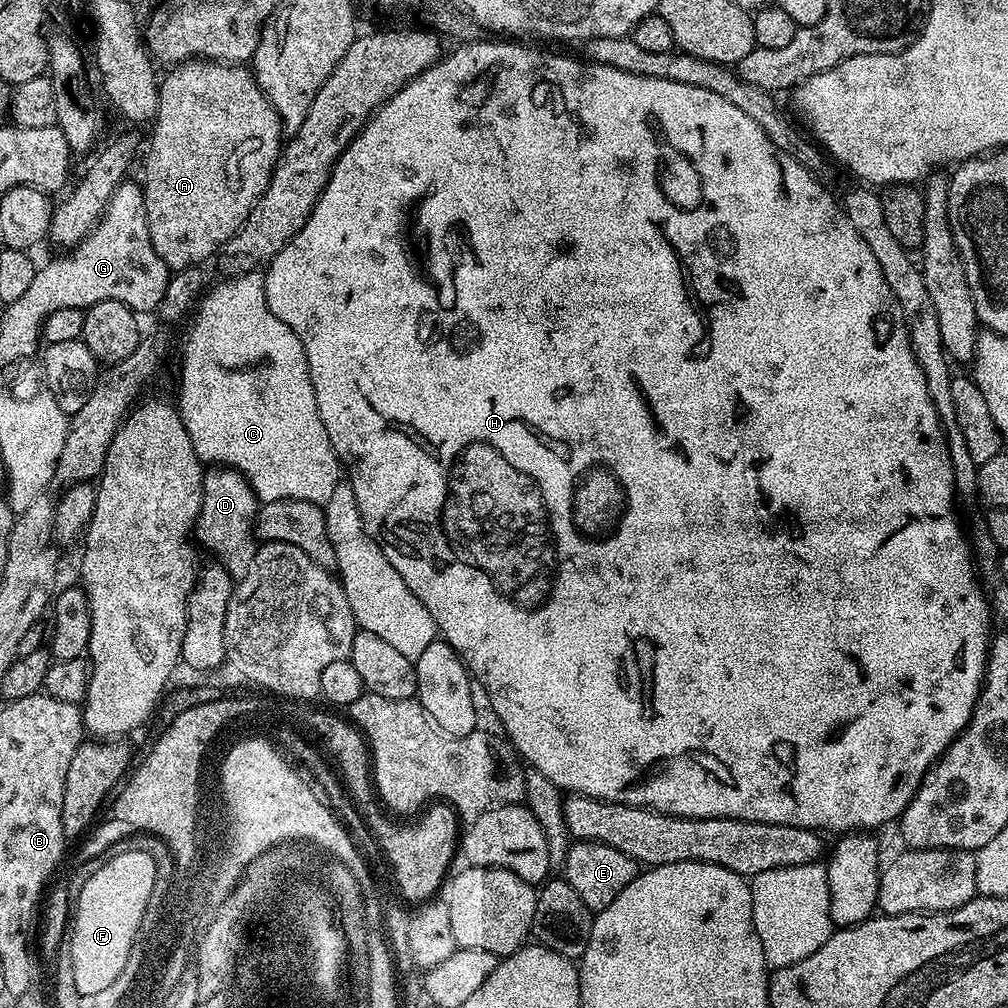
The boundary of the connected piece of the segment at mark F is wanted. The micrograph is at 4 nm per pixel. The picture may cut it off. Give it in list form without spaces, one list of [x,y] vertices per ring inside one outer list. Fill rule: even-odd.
[[[131,851],[111,858],[106,866],[99,867],[83,881],[80,893],[74,896],[74,911],[70,916],[70,943],[68,951],[73,955],[74,983],[80,996],[98,994],[98,990],[106,990],[118,974],[122,974],[122,966],[133,959],[132,947],[138,944],[143,926],[143,915],[146,914],[156,880],[156,861],[148,853]]]

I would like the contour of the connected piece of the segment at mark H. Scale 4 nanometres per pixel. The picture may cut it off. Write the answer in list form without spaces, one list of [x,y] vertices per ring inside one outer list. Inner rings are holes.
[[[488,38],[488,39],[492,39],[492,40],[476,40],[476,39],[473,39],[473,40],[472,40],[472,41],[471,41],[471,42],[464,42],[464,43],[461,43],[461,44],[464,44],[464,45],[462,45],[462,46],[461,46],[461,48],[456,48],[456,49],[454,49],[454,50],[453,50],[453,52],[452,52],[452,53],[450,53],[450,54],[449,54],[449,56],[448,56],[448,53],[447,53],[447,54],[444,54],[444,55],[441,55],[441,57],[440,57],[440,59],[439,59],[439,60],[438,60],[438,61],[437,61],[437,63],[436,63],[436,64],[434,64],[434,65],[433,65],[433,66],[431,66],[431,67],[430,67],[430,68],[428,68],[428,69],[426,69],[426,70],[425,70],[425,72],[424,72],[424,73],[422,73],[422,74],[421,74],[421,75],[420,75],[420,76],[418,76],[418,77],[414,77],[414,79],[413,79],[413,80],[412,80],[412,81],[411,81],[411,82],[409,82],[409,83],[408,83],[408,84],[407,84],[407,85],[405,85],[405,87],[404,87],[404,88],[402,88],[402,89],[400,89],[400,90],[398,90],[398,92],[397,92],[397,93],[396,93],[396,94],[394,94],[394,95],[393,95],[393,96],[392,96],[392,97],[390,97],[390,99],[389,99],[389,100],[388,100],[388,101],[386,101],[386,103],[385,103],[385,104],[383,104],[383,105],[381,105],[381,107],[380,107],[380,108],[379,108],[379,109],[377,109],[377,110],[376,110],[376,111],[375,111],[375,112],[374,112],[374,113],[372,113],[372,116],[371,116],[371,117],[369,117],[369,119],[368,119],[368,120],[367,120],[367,124],[365,124],[365,125],[364,125],[364,127],[363,127],[363,128],[362,128],[362,129],[361,129],[361,131],[360,131],[360,132],[359,132],[359,133],[357,133],[357,135],[356,135],[356,136],[355,136],[355,137],[353,137],[353,139],[352,139],[352,140],[351,140],[351,141],[350,141],[350,142],[349,142],[349,144],[348,144],[348,145],[347,145],[347,146],[346,146],[346,148],[345,148],[345,150],[344,150],[344,152],[343,152],[343,153],[342,153],[342,154],[341,154],[341,156],[340,156],[340,157],[338,157],[338,158],[337,158],[337,162],[336,162],[336,164],[335,164],[335,165],[334,165],[334,166],[333,166],[333,168],[332,168],[332,173],[331,173],[331,174],[330,174],[330,176],[329,176],[329,181],[328,181],[328,182],[326,182],[326,186],[325,186],[325,188],[324,188],[324,189],[323,189],[323,190],[322,190],[322,192],[321,192],[321,196],[320,196],[320,197],[319,197],[319,198],[318,198],[318,200],[317,200],[317,204],[316,204],[316,205],[315,205],[315,206],[314,206],[314,208],[313,208],[313,212],[312,212],[312,213],[311,213],[311,214],[310,214],[310,216],[309,216],[309,218],[308,218],[308,221],[307,221],[307,222],[305,222],[305,225],[304,225],[304,226],[302,226],[302,228],[301,228],[301,229],[300,229],[300,230],[298,230],[298,232],[297,232],[297,234],[296,234],[296,236],[295,236],[295,237],[293,237],[293,239],[292,239],[292,240],[291,240],[291,241],[290,241],[290,242],[289,242],[289,244],[288,244],[288,245],[287,245],[287,246],[286,246],[286,247],[285,247],[285,248],[284,248],[284,249],[283,249],[283,250],[282,250],[282,251],[281,251],[281,252],[280,252],[280,253],[278,253],[278,254],[277,254],[277,256],[276,256],[276,257],[274,257],[274,258],[273,258],[273,260],[272,260],[272,262],[271,262],[271,263],[270,263],[270,264],[268,264],[268,266],[267,266],[267,268],[266,268],[266,271],[265,271],[265,272],[264,272],[264,273],[263,273],[263,277],[264,277],[264,293],[265,293],[265,294],[266,294],[266,302],[267,302],[267,303],[268,303],[268,305],[269,305],[269,306],[270,306],[270,310],[274,310],[274,314],[275,314],[275,315],[276,315],[276,316],[277,316],[277,317],[278,317],[278,318],[282,318],[282,322],[286,322],[286,326],[290,326],[290,330],[294,330],[294,334],[298,334],[298,338],[299,338],[299,339],[300,339],[300,341],[301,341],[301,342],[302,342],[302,346],[303,346],[303,347],[304,347],[304,349],[305,349],[305,350],[306,350],[306,362],[307,362],[307,363],[308,363],[308,369],[309,369],[309,370],[310,370],[310,382],[311,382],[311,383],[312,383],[312,385],[313,385],[313,386],[314,386],[314,398],[315,398],[315,399],[316,399],[316,401],[317,401],[317,402],[318,402],[318,414],[322,414],[322,422],[323,422],[323,423],[324,423],[324,425],[325,425],[325,426],[326,426],[326,434],[330,434],[330,442],[331,442],[331,443],[332,443],[332,445],[333,445],[333,446],[334,446],[334,450],[335,450],[335,451],[336,451],[336,455],[337,455],[337,456],[339,456],[339,457],[340,457],[340,459],[341,459],[341,461],[342,461],[342,464],[343,464],[343,467],[344,467],[344,468],[345,468],[345,469],[346,469],[346,476],[347,476],[347,479],[348,479],[348,480],[349,480],[349,481],[350,481],[350,483],[351,483],[351,486],[352,486],[352,489],[353,489],[353,490],[354,490],[354,494],[355,494],[355,495],[356,495],[356,505],[357,505],[357,506],[358,506],[358,514],[359,514],[359,515],[360,515],[360,517],[361,517],[361,518],[362,518],[362,522],[363,522],[363,523],[364,523],[364,528],[365,528],[365,530],[367,530],[367,532],[369,532],[369,534],[371,534],[371,535],[372,535],[372,536],[373,536],[373,538],[375,538],[375,539],[376,539],[376,541],[377,541],[377,542],[378,542],[378,546],[382,546],[382,554],[386,554],[386,558],[390,558],[390,566],[394,566],[394,570],[398,570],[398,574],[402,574],[402,582],[406,582],[406,586],[410,586],[410,590],[411,590],[411,591],[412,591],[412,593],[413,593],[413,594],[414,594],[414,598],[418,598],[418,602],[422,602],[422,603],[423,603],[423,604],[424,604],[424,605],[425,605],[425,606],[426,606],[426,610],[430,610],[430,618],[434,618],[434,622],[435,622],[435,623],[436,623],[436,630],[437,630],[437,633],[439,633],[439,635],[440,635],[440,636],[441,636],[441,637],[442,637],[442,639],[444,639],[444,640],[445,640],[445,642],[447,642],[447,643],[448,643],[448,644],[449,644],[449,645],[450,645],[450,646],[451,646],[451,647],[452,647],[452,648],[453,648],[453,650],[454,650],[454,651],[456,651],[456,652],[457,652],[457,654],[458,654],[458,655],[460,655],[460,658],[461,658],[461,660],[463,660],[463,662],[464,662],[464,666],[465,666],[465,668],[467,668],[467,669],[468,669],[468,671],[469,671],[469,673],[470,673],[470,676],[471,676],[471,679],[472,679],[472,680],[473,680],[473,681],[475,681],[475,683],[478,683],[478,684],[480,684],[480,685],[481,685],[481,686],[482,686],[482,687],[484,687],[484,689],[485,689],[485,690],[486,690],[486,694],[487,694],[487,695],[488,695],[488,703],[487,703],[487,707],[488,707],[488,708],[489,708],[489,709],[491,709],[491,708],[492,708],[492,712],[493,712],[493,714],[494,714],[494,715],[496,715],[496,716],[497,716],[497,718],[498,718],[498,719],[500,719],[500,724],[501,724],[501,726],[502,726],[502,727],[504,727],[504,728],[505,728],[505,730],[504,730],[504,729],[503,729],[503,731],[504,731],[504,732],[505,732],[505,733],[506,733],[506,736],[507,736],[507,739],[508,739],[508,740],[509,740],[509,741],[510,741],[510,743],[511,743],[511,745],[512,745],[512,747],[513,747],[513,749],[515,749],[515,751],[516,751],[516,752],[517,752],[517,753],[518,753],[518,756],[519,756],[519,759],[520,759],[520,760],[521,760],[521,761],[523,761],[523,763],[524,763],[524,764],[525,764],[525,765],[527,765],[527,767],[529,767],[529,768],[533,768],[533,769],[534,769],[534,770],[536,770],[536,771],[540,771],[540,772],[541,772],[541,773],[542,773],[542,774],[544,774],[544,775],[545,775],[545,776],[546,776],[546,778],[548,778],[548,779],[549,779],[549,780],[550,780],[550,782],[552,782],[552,783],[553,783],[553,784],[554,784],[554,786],[556,786],[556,787],[557,787],[557,788],[558,788],[558,789],[561,789],[561,790],[563,790],[563,791],[564,791],[564,792],[565,792],[565,793],[568,793],[568,794],[575,794],[575,795],[577,795],[577,796],[589,796],[589,797],[590,797],[590,798],[594,798],[594,799],[595,799],[595,800],[606,800],[606,801],[608,801],[608,803],[609,803],[609,804],[629,804],[629,805],[630,805],[630,806],[634,806],[634,807],[635,807],[635,808],[649,808],[649,810],[651,810],[651,811],[652,811],[652,812],[661,812],[661,813],[662,813],[662,814],[666,814],[666,815],[667,815],[667,816],[681,816],[681,817],[682,817],[682,818],[730,818],[730,819],[731,819],[731,820],[745,820],[745,821],[746,821],[746,822],[774,822],[774,823],[775,823],[775,824],[777,824],[777,825],[778,825],[778,826],[798,826],[798,827],[799,827],[799,828],[811,828],[811,829],[813,829],[813,830],[815,830],[815,831],[817,831],[817,832],[819,832],[819,833],[821,833],[821,834],[829,834],[829,833],[828,833],[828,832],[836,832],[836,833],[835,833],[835,834],[847,834],[847,833],[849,833],[849,832],[855,832],[855,831],[857,831],[857,830],[876,830],[876,829],[872,829],[872,828],[880,828],[880,827],[882,827],[882,826],[883,826],[883,824],[888,824],[888,823],[890,823],[890,822],[891,822],[891,820],[892,820],[892,823],[893,823],[893,822],[896,822],[896,821],[899,821],[899,818],[900,818],[900,816],[901,816],[901,815],[902,815],[902,813],[904,813],[904,811],[905,811],[905,810],[906,810],[906,806],[907,806],[907,805],[908,805],[908,803],[910,803],[910,801],[911,801],[911,800],[912,800],[912,799],[913,799],[913,798],[914,798],[914,794],[915,794],[915,793],[916,793],[916,792],[917,792],[917,790],[919,790],[919,789],[920,789],[920,786],[921,786],[921,784],[923,784],[923,783],[924,783],[924,776],[925,776],[925,775],[926,775],[926,773],[927,773],[927,772],[928,772],[928,771],[929,771],[929,770],[930,770],[930,769],[931,769],[931,768],[932,768],[932,765],[933,765],[933,764],[935,764],[935,763],[936,763],[936,761],[937,761],[937,760],[939,760],[939,759],[940,759],[940,757],[941,757],[941,756],[943,756],[943,754],[944,754],[944,752],[945,752],[945,750],[946,750],[946,749],[947,749],[947,748],[948,748],[948,747],[950,747],[950,745],[952,745],[952,744],[953,744],[953,742],[955,742],[955,741],[956,741],[956,737],[957,737],[957,736],[959,736],[959,734],[960,734],[960,731],[961,731],[961,730],[963,730],[963,729],[964,729],[964,728],[965,728],[965,726],[966,726],[966,725],[967,725],[967,724],[968,724],[968,723],[969,723],[969,722],[970,722],[970,718],[971,718],[971,717],[972,717],[972,712],[973,712],[973,710],[975,710],[975,709],[976,709],[976,700],[977,700],[977,699],[978,699],[978,698],[979,698],[979,696],[980,696],[980,690],[981,690],[981,688],[983,688],[983,687],[984,687],[984,670],[985,670],[985,668],[987,668],[987,666],[988,666],[988,645],[989,645],[989,643],[990,643],[990,637],[991,637],[991,636],[992,636],[992,635],[993,635],[993,632],[994,632],[994,629],[992,629],[992,624],[993,624],[993,625],[994,625],[994,616],[993,616],[993,613],[992,613],[992,612],[991,612],[991,611],[990,611],[990,601],[989,601],[989,599],[988,599],[988,597],[987,597],[987,595],[986,595],[986,592],[985,592],[985,589],[984,589],[984,588],[983,588],[983,587],[982,587],[982,584],[981,584],[981,581],[980,581],[980,580],[979,580],[979,579],[978,579],[978,569],[977,569],[977,567],[976,567],[976,565],[975,565],[975,563],[974,563],[974,561],[973,561],[973,558],[972,558],[972,549],[971,549],[971,547],[970,547],[970,545],[969,545],[969,542],[968,542],[968,538],[967,538],[967,535],[966,535],[966,532],[965,532],[965,529],[964,529],[964,528],[963,528],[963,527],[962,527],[962,524],[959,524],[959,522],[958,522],[958,521],[956,521],[956,508],[957,508],[957,505],[956,505],[956,504],[955,504],[955,503],[954,503],[954,493],[953,493],[953,484],[952,484],[952,470],[951,470],[951,460],[950,460],[950,454],[949,454],[949,453],[948,453],[948,448],[947,448],[947,438],[946,438],[946,437],[945,437],[945,436],[944,436],[944,430],[943,430],[943,427],[942,427],[942,426],[941,426],[941,424],[940,424],[940,422],[939,422],[939,416],[938,416],[938,414],[937,414],[937,413],[936,413],[936,412],[935,412],[935,406],[934,406],[934,402],[932,402],[932,401],[931,401],[931,396],[930,396],[930,391],[928,391],[928,389],[927,389],[927,384],[926,384],[926,376],[925,376],[925,374],[923,374],[923,372],[922,372],[922,370],[921,370],[921,369],[920,369],[920,366],[919,366],[919,363],[918,363],[918,361],[916,361],[916,358],[915,358],[915,352],[914,352],[914,350],[913,350],[913,349],[912,349],[912,346],[911,346],[911,342],[910,342],[910,338],[909,338],[909,337],[908,337],[908,331],[907,331],[907,330],[906,330],[906,326],[905,326],[905,325],[904,325],[904,319],[903,319],[903,318],[902,318],[902,310],[901,310],[901,309],[900,309],[900,307],[899,307],[899,306],[898,306],[898,302],[897,302],[897,301],[896,301],[896,299],[895,299],[895,298],[894,298],[894,294],[893,294],[893,293],[892,293],[892,291],[891,291],[891,290],[890,290],[890,286],[886,286],[886,278],[882,278],[882,266],[878,266],[878,261],[876,261],[876,259],[874,259],[874,254],[873,254],[873,252],[871,252],[871,250],[870,250],[870,246],[866,246],[866,242],[865,242],[865,241],[864,241],[864,239],[863,239],[863,238],[862,238],[862,234],[858,234],[858,230],[854,230],[854,226],[853,226],[853,225],[852,225],[852,224],[851,224],[851,222],[850,222],[850,218],[846,218],[846,214],[845,214],[845,213],[844,213],[844,209],[843,209],[843,207],[842,207],[842,204],[841,204],[841,201],[840,201],[840,200],[839,200],[839,199],[837,199],[837,197],[836,197],[836,200],[835,200],[835,198],[834,198],[834,197],[832,197],[832,196],[831,196],[831,194],[830,194],[830,193],[828,193],[828,192],[827,192],[827,190],[826,190],[826,189],[824,189],[824,188],[823,188],[823,186],[822,186],[822,185],[820,185],[820,184],[819,184],[819,182],[818,182],[818,181],[816,181],[816,180],[819,180],[819,179],[817,179],[817,177],[816,177],[816,176],[815,176],[815,175],[813,175],[813,173],[810,173],[810,172],[807,172],[807,170],[805,170],[805,169],[804,169],[804,168],[803,168],[803,166],[801,166],[801,165],[800,165],[800,164],[799,164],[799,163],[798,163],[798,162],[794,162],[794,158],[790,158],[790,157],[789,157],[789,156],[788,156],[788,155],[787,155],[787,154],[785,154],[785,153],[784,153],[784,152],[779,152],[779,151],[778,151],[778,150],[777,150],[777,148],[776,148],[776,147],[775,147],[775,146],[774,146],[774,142],[770,142],[770,138],[769,138],[769,137],[768,137],[768,135],[766,135],[766,134],[765,134],[765,133],[764,133],[764,131],[763,131],[763,130],[762,130],[762,126],[758,126],[758,122],[754,122],[754,118],[750,118],[750,117],[749,117],[749,116],[748,116],[748,115],[747,115],[747,114],[742,114],[742,110],[738,110],[738,106],[733,106],[733,105],[732,105],[732,104],[731,104],[731,102],[726,102],[726,98],[722,98],[722,97],[720,97],[720,96],[719,96],[719,95],[718,95],[718,94],[714,94],[714,93],[713,93],[713,92],[711,92],[711,91],[710,91],[710,90],[702,90],[702,89],[701,89],[701,88],[699,88],[699,87],[698,87],[698,86],[682,86],[682,82],[670,82],[670,81],[669,81],[669,80],[667,80],[667,79],[666,79],[666,78],[646,78],[646,77],[645,77],[645,76],[643,76],[643,75],[642,75],[642,74],[626,74],[626,70],[614,70],[614,69],[613,69],[613,68],[611,68],[611,67],[610,67],[610,66],[602,66],[602,65],[601,65],[601,64],[593,64],[593,63],[591,63],[591,62],[585,62],[585,61],[584,61],[584,60],[583,60],[583,59],[581,59],[581,60],[582,60],[582,61],[580,61],[580,60],[575,60],[575,58],[574,58],[574,57],[572,57],[572,56],[559,56],[559,54],[558,54],[558,53],[556,53],[556,52],[539,52],[539,50],[538,50],[538,49],[536,49],[536,48],[527,48],[527,46],[526,46],[526,45],[524,45],[524,44],[527,44],[527,43],[524,43],[524,42],[513,42],[513,41],[512,41],[512,40],[511,40],[511,39],[508,39],[508,38]]]

